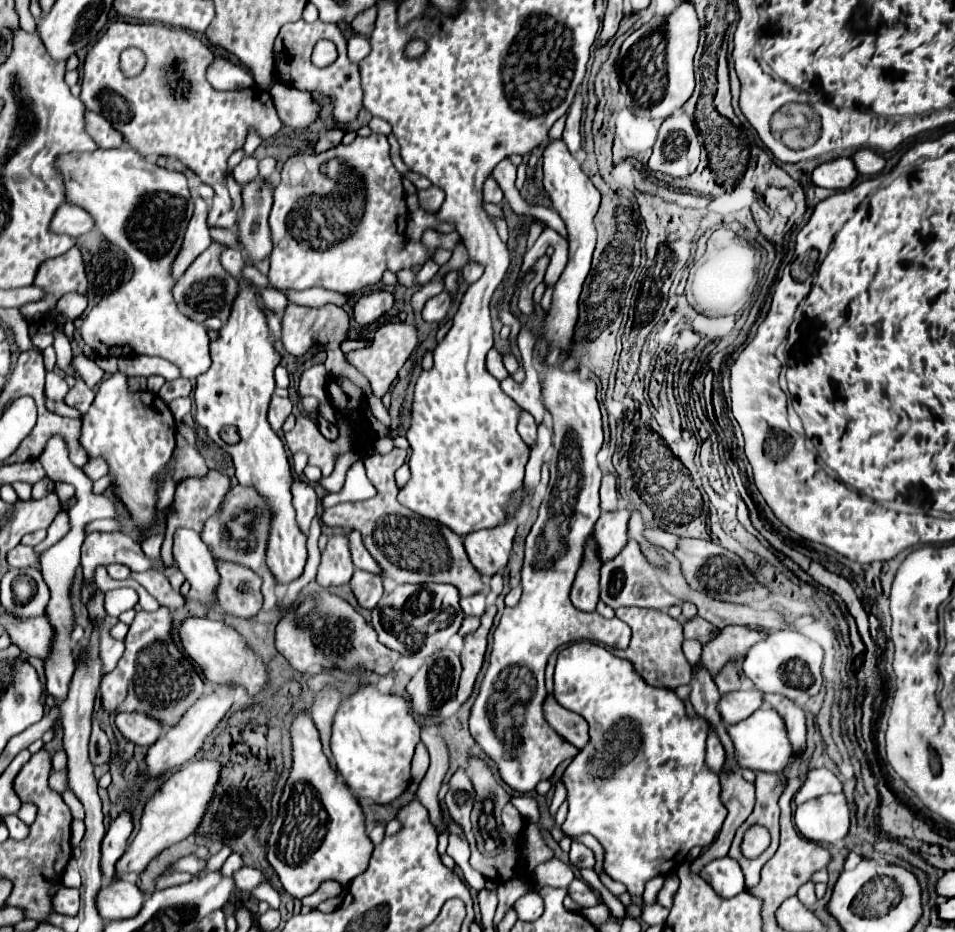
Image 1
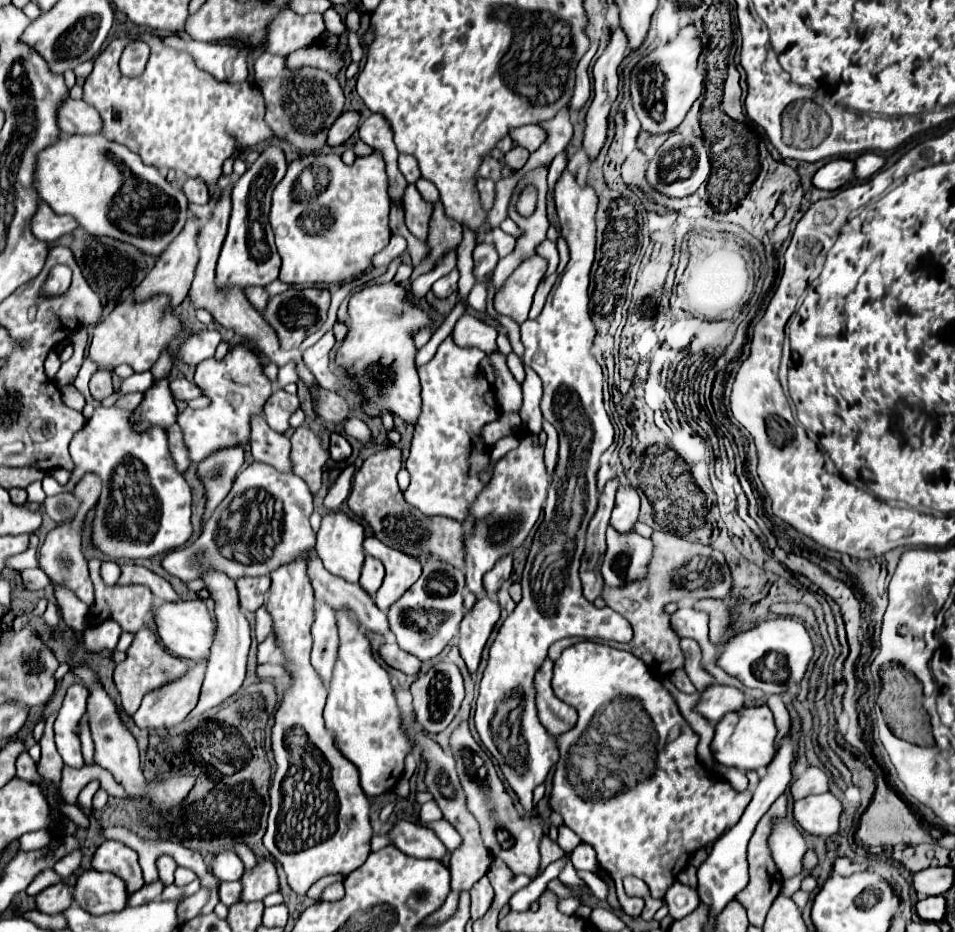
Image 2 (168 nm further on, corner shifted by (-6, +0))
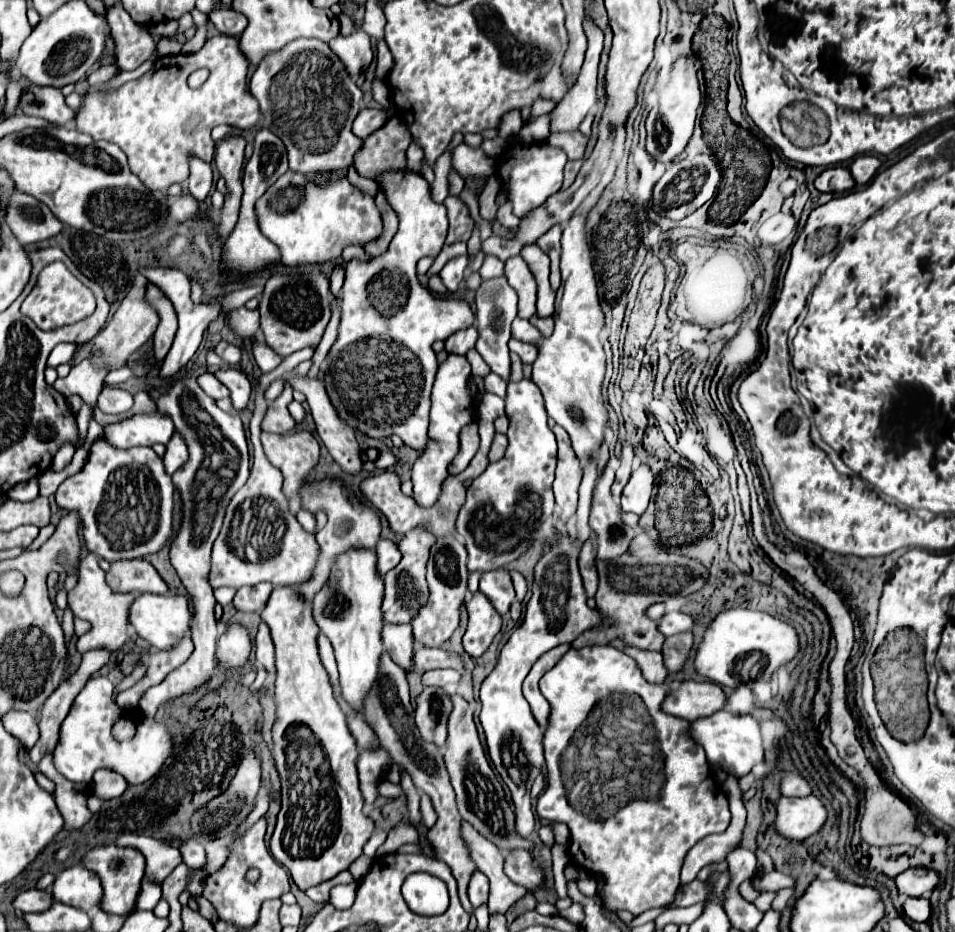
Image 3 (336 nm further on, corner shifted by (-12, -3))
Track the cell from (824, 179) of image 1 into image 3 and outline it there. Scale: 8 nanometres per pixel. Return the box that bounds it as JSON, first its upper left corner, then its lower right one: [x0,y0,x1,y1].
[815,166,855,192]

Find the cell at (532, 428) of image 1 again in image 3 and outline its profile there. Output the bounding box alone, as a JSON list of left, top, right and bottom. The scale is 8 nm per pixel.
[477,278,517,382]

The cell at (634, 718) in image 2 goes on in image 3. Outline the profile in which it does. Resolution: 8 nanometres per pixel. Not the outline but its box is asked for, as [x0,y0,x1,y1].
[537,646,731,916]

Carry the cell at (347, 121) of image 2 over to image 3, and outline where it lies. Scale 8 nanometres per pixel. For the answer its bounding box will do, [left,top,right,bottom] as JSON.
[353,108,387,140]

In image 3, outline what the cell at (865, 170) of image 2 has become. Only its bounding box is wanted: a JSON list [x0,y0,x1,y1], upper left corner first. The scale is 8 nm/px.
[849,156,881,186]

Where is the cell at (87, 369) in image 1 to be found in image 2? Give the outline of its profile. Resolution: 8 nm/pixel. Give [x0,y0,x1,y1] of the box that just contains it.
[89,371,117,401]

